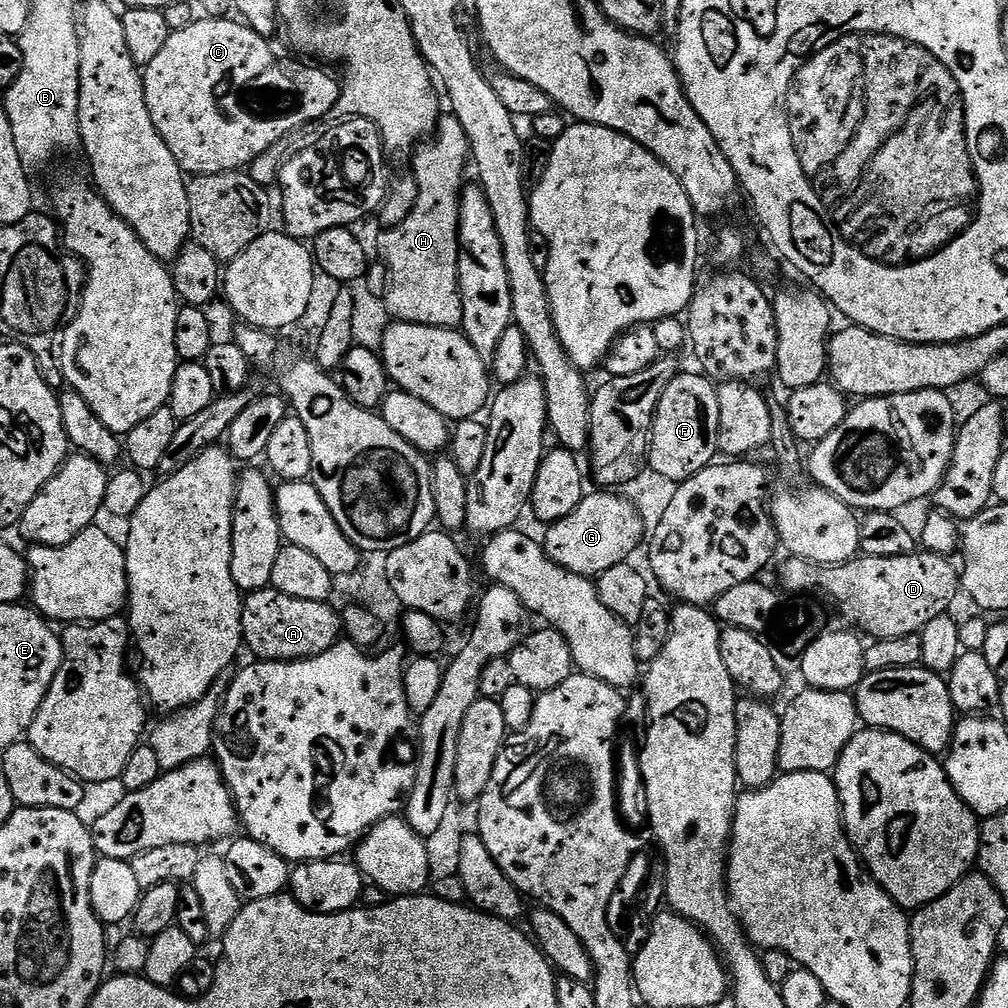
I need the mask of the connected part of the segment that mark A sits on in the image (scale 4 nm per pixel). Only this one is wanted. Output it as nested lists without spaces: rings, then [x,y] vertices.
[[[271,586],[249,592],[243,597],[244,613],[242,614],[242,630],[244,631],[244,644],[253,652],[253,657],[262,660],[305,660],[311,656],[322,654],[336,645],[341,639],[341,613],[331,608],[331,603],[319,600],[310,602],[302,598],[290,598]]]

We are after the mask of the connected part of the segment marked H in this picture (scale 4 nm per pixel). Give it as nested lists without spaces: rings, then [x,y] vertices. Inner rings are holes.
[[[451,114],[441,115],[434,135],[427,142],[421,143],[417,147],[410,165],[411,175],[416,177],[416,185],[418,186],[418,196],[414,202],[414,206],[410,210],[408,217],[398,226],[393,228],[384,228],[380,236],[380,256],[384,259],[384,264],[388,267],[388,294],[386,293],[386,301],[388,311],[396,320],[405,320],[411,324],[425,324],[426,326],[434,326],[435,328],[460,328],[462,322],[462,298],[460,297],[460,287],[458,286],[458,238],[456,231],[460,228],[460,194],[462,187],[466,182],[464,177],[464,167],[469,167],[470,153],[468,151],[468,139],[466,138],[466,130],[462,130],[462,122],[458,122],[458,118]]]

